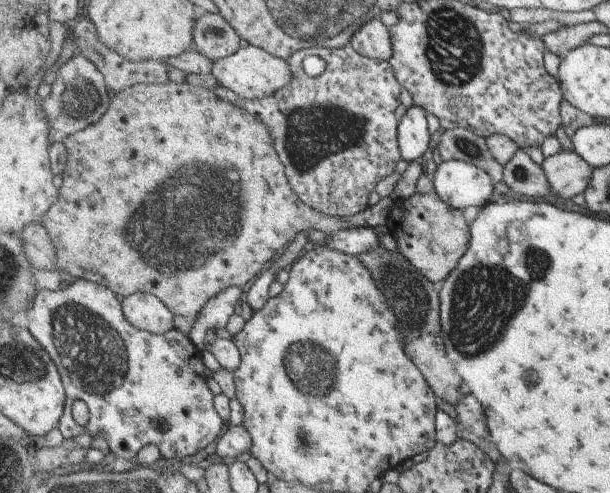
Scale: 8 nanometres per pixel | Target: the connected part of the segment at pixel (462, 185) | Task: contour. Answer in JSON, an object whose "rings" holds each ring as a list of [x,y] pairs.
{"rings":[[[464,160],[443,161],[432,179],[438,196],[457,209],[484,206],[494,194],[490,174]]]}

